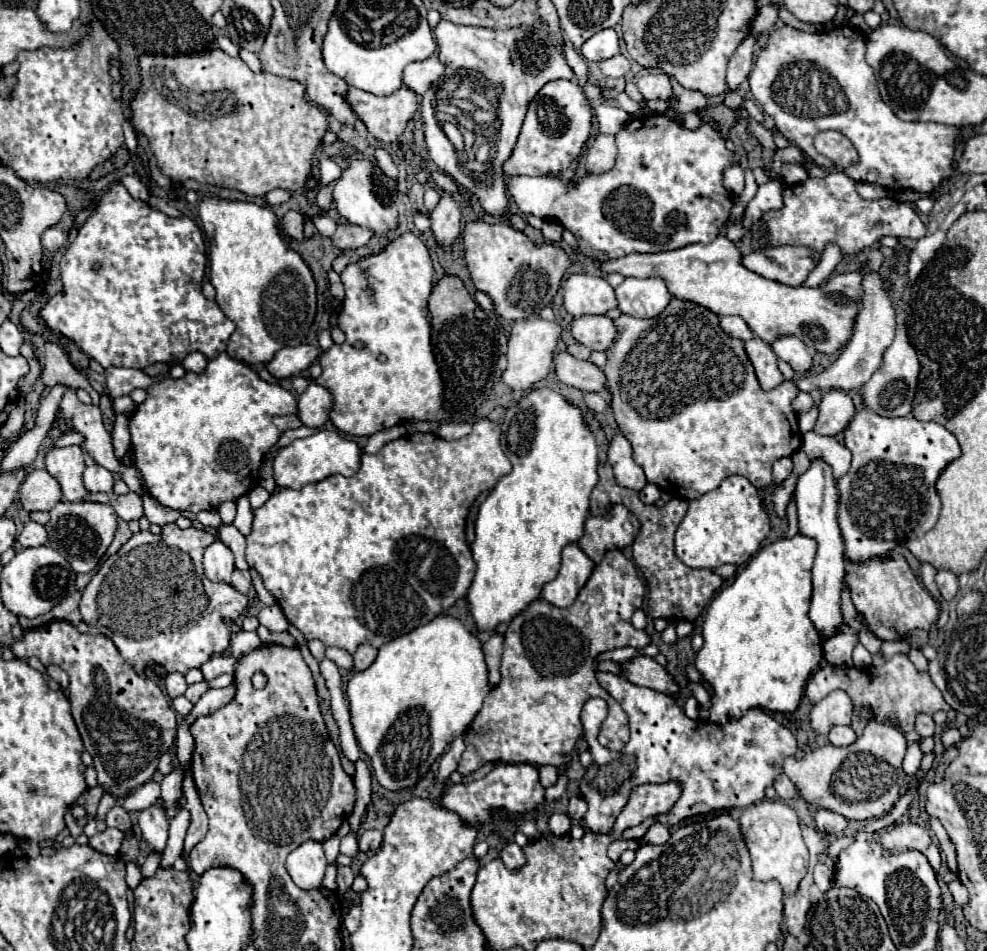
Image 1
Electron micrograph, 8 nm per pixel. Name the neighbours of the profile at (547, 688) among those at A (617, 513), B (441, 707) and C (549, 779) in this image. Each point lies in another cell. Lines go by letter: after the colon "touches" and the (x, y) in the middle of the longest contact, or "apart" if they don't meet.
A: touches (608, 551)
B: touches (478, 712)
C: touches (548, 763)

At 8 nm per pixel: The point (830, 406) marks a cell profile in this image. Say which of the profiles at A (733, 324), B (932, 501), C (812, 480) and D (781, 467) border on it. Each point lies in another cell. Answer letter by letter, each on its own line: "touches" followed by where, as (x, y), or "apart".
A: apart
B: touches (848, 424)
C: apart
D: apart

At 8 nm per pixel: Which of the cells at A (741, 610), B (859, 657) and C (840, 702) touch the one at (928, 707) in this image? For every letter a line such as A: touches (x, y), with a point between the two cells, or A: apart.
A: touches (807, 682)
B: touches (862, 667)
C: touches (833, 691)

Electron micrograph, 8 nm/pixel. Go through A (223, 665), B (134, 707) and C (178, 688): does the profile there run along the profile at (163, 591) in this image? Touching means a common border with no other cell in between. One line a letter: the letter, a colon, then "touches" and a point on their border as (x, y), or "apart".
A: touches (211, 657)
B: touches (118, 649)
C: touches (177, 672)

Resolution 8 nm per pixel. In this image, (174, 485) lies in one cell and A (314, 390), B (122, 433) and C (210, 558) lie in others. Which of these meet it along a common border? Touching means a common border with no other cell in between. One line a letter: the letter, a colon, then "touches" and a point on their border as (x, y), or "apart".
A: touches (296, 411)
B: touches (129, 433)
C: apart

